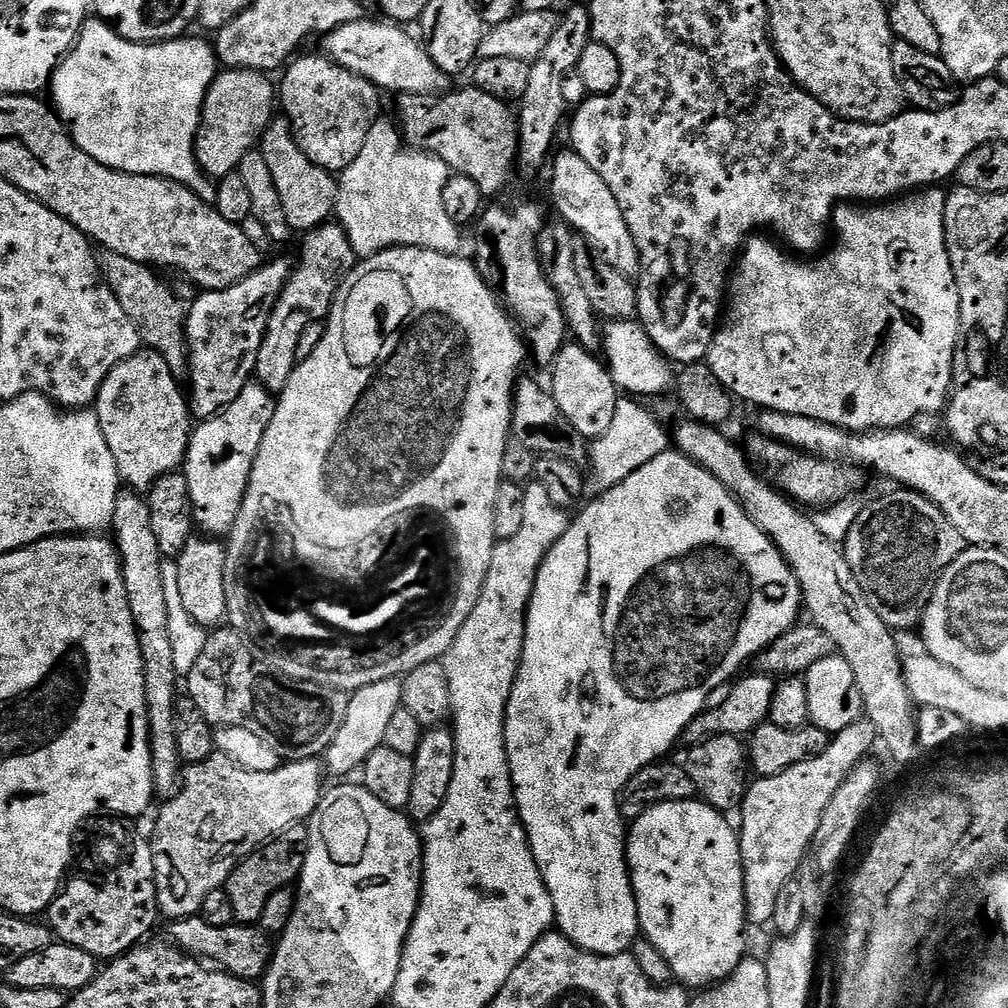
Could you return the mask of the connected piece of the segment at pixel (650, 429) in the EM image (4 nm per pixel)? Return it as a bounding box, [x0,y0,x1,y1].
[590,398,670,493]

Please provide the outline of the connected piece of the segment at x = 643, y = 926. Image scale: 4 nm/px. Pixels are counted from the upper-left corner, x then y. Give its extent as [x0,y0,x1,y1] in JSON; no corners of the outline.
[626,798,746,990]

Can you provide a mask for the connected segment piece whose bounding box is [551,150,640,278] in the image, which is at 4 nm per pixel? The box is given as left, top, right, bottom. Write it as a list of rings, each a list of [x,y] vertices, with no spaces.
[[[565,150],[560,157],[558,156],[551,161],[552,184],[560,188],[560,192],[554,193],[552,200],[556,203],[561,218],[574,231],[581,232],[585,236],[581,237],[589,245],[599,250],[605,263],[614,266],[616,270],[621,270],[630,278],[637,277],[640,273],[637,243],[630,234],[630,226],[626,226],[626,218],[622,218],[622,209],[618,207],[610,186],[602,182],[601,176],[578,153]]]

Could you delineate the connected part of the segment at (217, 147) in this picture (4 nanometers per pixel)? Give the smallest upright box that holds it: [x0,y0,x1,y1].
[196,68,278,178]

